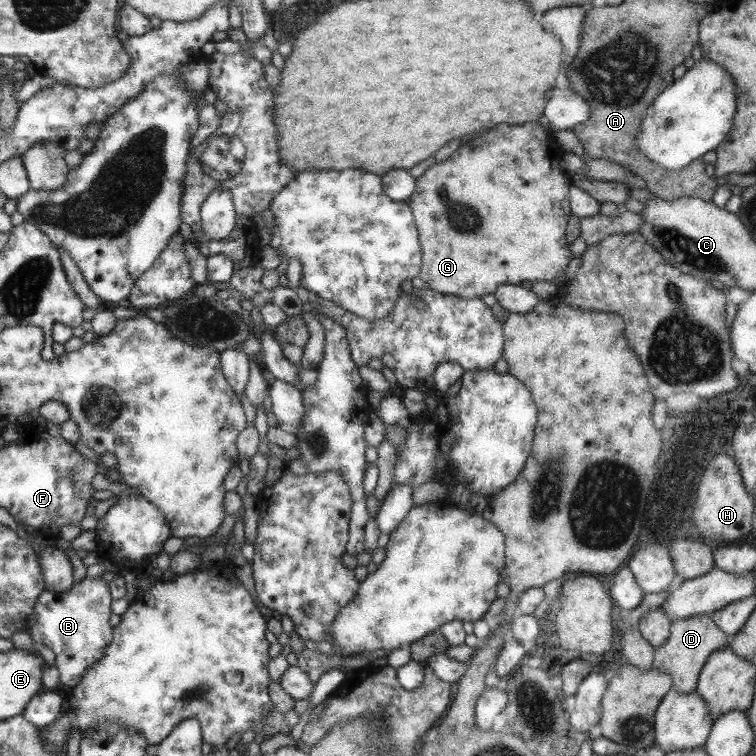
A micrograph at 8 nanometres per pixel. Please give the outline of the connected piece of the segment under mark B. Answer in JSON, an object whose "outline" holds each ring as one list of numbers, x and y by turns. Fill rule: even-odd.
{"outline":[[103,576,81,578,81,582,74,583,68,591,45,591,39,599,36,611,28,618,27,633,39,644,44,644,56,655,55,666,59,673,60,686,75,686,81,682,89,667,105,655,107,646,112,642,112,626,109,625,109,616,111,616,111,595,109,586]]}

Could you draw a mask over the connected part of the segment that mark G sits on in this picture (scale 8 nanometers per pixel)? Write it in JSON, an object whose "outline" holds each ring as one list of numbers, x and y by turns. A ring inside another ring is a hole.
{"outline":[[528,122,525,124,509,125,497,124,495,128,489,128,483,138,475,138,477,146,459,146,445,162,433,164,431,168,424,170,421,176,414,178,413,193,406,198,405,204,412,211,412,218,416,223,419,236,419,248,423,252,422,264,420,267,419,278,424,282,427,288,440,292,443,295,453,295,460,299,471,299,487,293,493,293,500,285,519,285,521,282,549,282,555,286,557,283,565,285,568,281,565,279,565,269,570,260,572,252,569,252,565,244,565,226,567,218,571,215,570,204,567,202,567,190,569,182,559,170,559,160,564,155,564,150,555,142,552,131,548,127,542,127,538,122]]}

